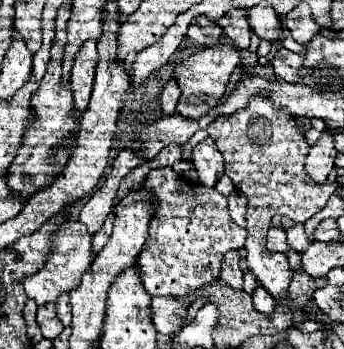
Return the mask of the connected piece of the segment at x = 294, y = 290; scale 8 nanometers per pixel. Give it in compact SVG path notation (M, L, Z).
M303 270L293 272L293 280L291 280L291 286L289 286L289 298L297 300L299 308L303 308L305 302L313 296L313 292L317 288L323 288L325 284L327 284L327 278L311 278Z

